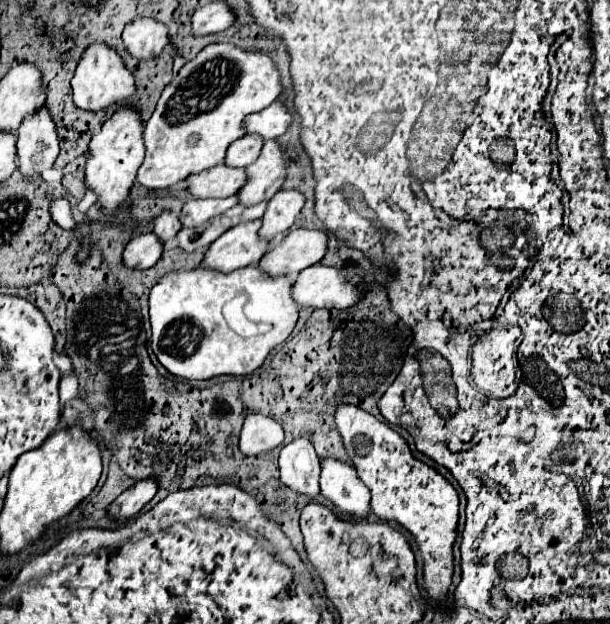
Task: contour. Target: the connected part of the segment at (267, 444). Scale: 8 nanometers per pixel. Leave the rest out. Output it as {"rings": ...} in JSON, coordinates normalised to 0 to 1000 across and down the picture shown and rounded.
{"rings":[[[408,665],[395,688],[395,723],[398,729],[425,729],[441,726],[451,716],[461,716],[467,694],[454,675],[434,665]]]}

